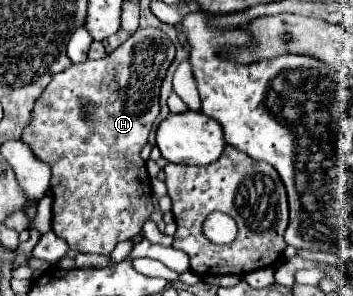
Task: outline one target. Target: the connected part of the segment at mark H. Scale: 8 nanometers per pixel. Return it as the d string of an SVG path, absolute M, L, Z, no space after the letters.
M138 29L118 49L100 61L84 61L70 65L58 73L48 89L40 95L32 109L32 121L22 133L22 141L30 145L36 159L52 169L52 231L66 239L70 249L78 253L110 255L120 241L132 239L142 231L154 203L148 173L140 151L148 141L152 123L160 111L160 83L172 63L174 43L160 29Z

